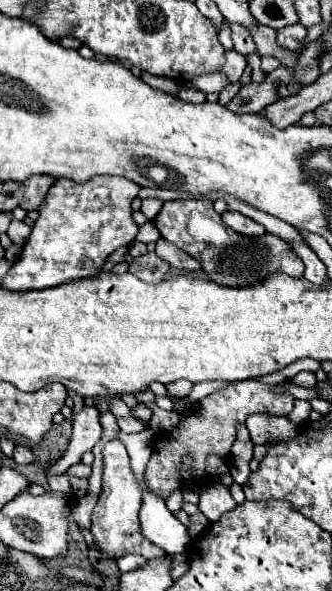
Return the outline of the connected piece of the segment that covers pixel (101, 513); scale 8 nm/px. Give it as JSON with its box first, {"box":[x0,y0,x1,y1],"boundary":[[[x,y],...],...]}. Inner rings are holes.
{"box":[91,440,165,558],"boundary":[[[109,440],[103,446],[103,492],[95,504],[93,510],[93,526],[91,534],[95,536],[97,548],[107,558],[119,558],[123,554],[141,554],[145,558],[163,558],[165,550],[159,546],[153,546],[143,534],[139,524],[139,508],[141,508],[141,484],[137,482],[137,476],[131,470],[131,458],[125,450],[125,446],[119,440]]]}

